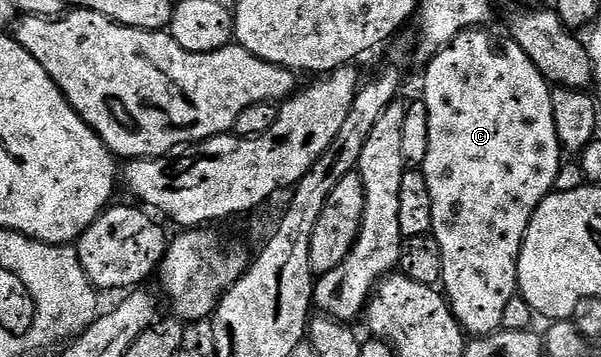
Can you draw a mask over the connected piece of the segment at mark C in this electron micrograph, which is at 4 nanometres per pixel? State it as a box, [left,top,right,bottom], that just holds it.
[421,30,565,338]

